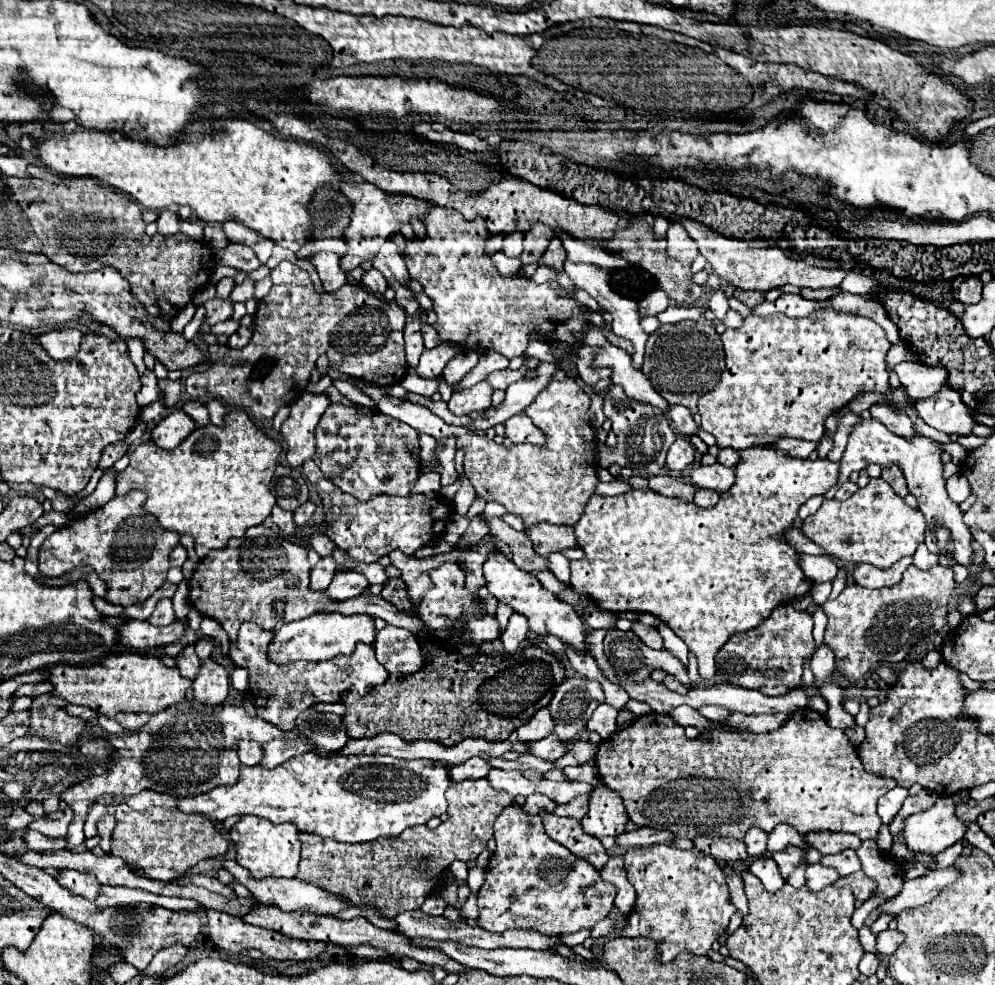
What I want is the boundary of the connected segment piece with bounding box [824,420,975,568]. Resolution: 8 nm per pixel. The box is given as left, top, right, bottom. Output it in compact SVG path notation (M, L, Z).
M861 420L849 436L849 444L847 444L840 462L838 482L824 494L824 497L827 499L834 498L835 492L841 484L849 479L853 470L863 470L871 462L875 462L879 466L889 466L889 464L899 464L901 466L901 470L907 478L909 492L917 498L919 510L925 514L925 520L927 520L925 546L929 548L929 552L933 552L937 556L955 558L957 564L961 564L965 568L971 568L973 566L973 556L975 556L973 536L971 536L969 528L963 524L961 508L953 500L949 500L949 496L945 492L941 448L931 438L917 436L915 442L909 442L909 440L903 440L903 438L895 436L893 432L889 432L877 420Z

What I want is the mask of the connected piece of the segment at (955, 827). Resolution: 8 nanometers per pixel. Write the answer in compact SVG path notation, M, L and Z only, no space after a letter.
M939 796L933 808L905 818L901 840L911 852L939 854L963 838L965 830L967 826L955 816L953 800Z

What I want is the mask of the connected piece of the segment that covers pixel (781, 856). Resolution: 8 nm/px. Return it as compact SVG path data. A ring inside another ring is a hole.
M787 846L785 850L775 852L775 854L773 854L773 860L777 862L779 872L781 872L781 876L783 876L785 880L789 878L789 874L791 874L795 868L803 866L803 862L805 862L803 850L797 848L797 846Z

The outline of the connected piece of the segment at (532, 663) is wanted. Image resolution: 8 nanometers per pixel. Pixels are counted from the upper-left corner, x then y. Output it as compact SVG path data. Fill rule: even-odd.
M423 644L427 656L431 656L431 664L423 668L423 672L415 672L411 676L389 676L385 684L367 688L365 694L357 696L355 690L347 690L341 694L341 704L345 706L343 726L347 736L351 738L371 738L377 734L397 734L403 740L433 740L441 742L443 746L455 746L459 740L465 738L485 738L485 740L507 740L509 734L529 720L529 716L545 708L551 700L551 694L565 678L565 668L557 660L555 654L545 652L541 648L525 648L515 656L499 658L489 654L459 654L455 650L445 650L437 644ZM491 680L491 692L481 692L481 686Z

